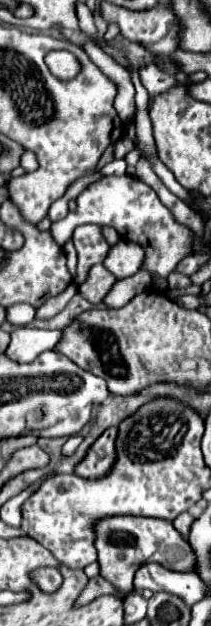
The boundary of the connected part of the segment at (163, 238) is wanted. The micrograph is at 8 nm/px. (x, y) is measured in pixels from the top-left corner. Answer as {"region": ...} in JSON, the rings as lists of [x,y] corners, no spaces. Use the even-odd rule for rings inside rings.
{"region":[[[104,176],[98,182],[92,182],[78,198],[76,198],[76,210],[68,212],[66,218],[52,224],[52,236],[54,240],[64,246],[64,242],[72,236],[74,228],[80,224],[98,224],[98,226],[112,226],[124,240],[132,240],[140,244],[146,252],[142,270],[150,276],[168,278],[168,274],[176,268],[180,258],[186,258],[192,254],[194,246],[194,232],[176,222],[174,214],[158,200],[156,192],[146,186],[144,182],[132,178],[132,176]]]}

